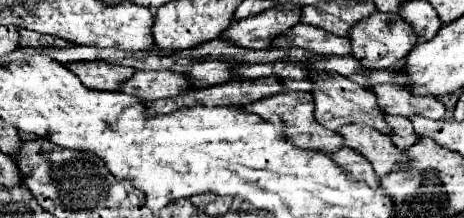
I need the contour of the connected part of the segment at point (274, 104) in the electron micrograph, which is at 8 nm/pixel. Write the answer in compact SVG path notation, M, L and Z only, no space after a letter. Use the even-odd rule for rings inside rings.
M286 87L280 89L280 93L260 99L258 103L248 103L242 107L242 111L246 113L254 113L258 117L262 117L264 121L270 121L270 115L278 115L284 121L284 135L300 149L314 149L314 151L322 151L322 153L336 153L340 149L340 139L336 133L320 127L320 123L316 123L312 111L314 111L314 103L312 103L312 95L306 91L288 91Z

